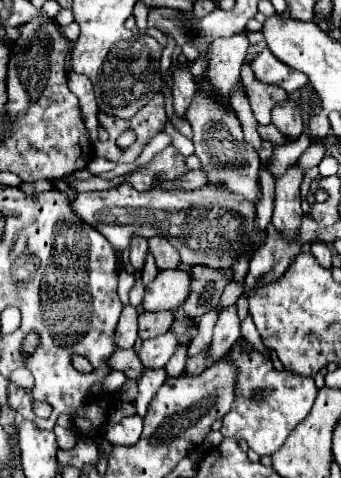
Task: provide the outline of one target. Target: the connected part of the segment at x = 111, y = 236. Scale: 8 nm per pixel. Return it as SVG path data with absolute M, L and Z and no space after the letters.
M123 184L113 190L85 192L69 200L79 220L99 230L113 248L127 250L131 236L163 236L173 248L183 252L185 266L207 266L213 270L231 270L235 258L243 252L249 260L267 236L257 230L257 204L231 194L223 184L209 184L197 190L147 190L137 192Z

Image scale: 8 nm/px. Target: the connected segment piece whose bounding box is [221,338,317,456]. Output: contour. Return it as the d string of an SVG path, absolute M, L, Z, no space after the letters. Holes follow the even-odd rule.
M239 338L237 344L231 348L231 352L225 356L225 358L231 358L231 362L237 366L239 378L236 382L235 406L223 418L221 434L245 438L249 448L259 456L273 454L275 450L281 448L281 444L291 434L291 430L311 412L311 406L317 396L317 386L313 378L293 374L287 370L275 370L273 362L267 356L259 354L255 348L247 348L247 352L241 352L243 342L245 338ZM256 391L264 393L265 396L265 402L259 406L252 401Z

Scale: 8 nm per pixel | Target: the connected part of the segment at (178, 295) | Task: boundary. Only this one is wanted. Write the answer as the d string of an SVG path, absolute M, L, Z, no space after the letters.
M163 270L157 278L147 286L143 308L149 312L157 310L175 310L179 308L187 294L191 292L191 276L189 272L177 270Z

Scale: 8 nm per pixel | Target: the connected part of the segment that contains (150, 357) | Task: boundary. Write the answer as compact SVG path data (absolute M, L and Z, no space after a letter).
M169 330L167 334L145 340L143 348L139 352L139 358L145 364L145 368L163 368L169 362L169 358L173 356L173 352L179 348L179 344L181 342L179 342L177 334Z

